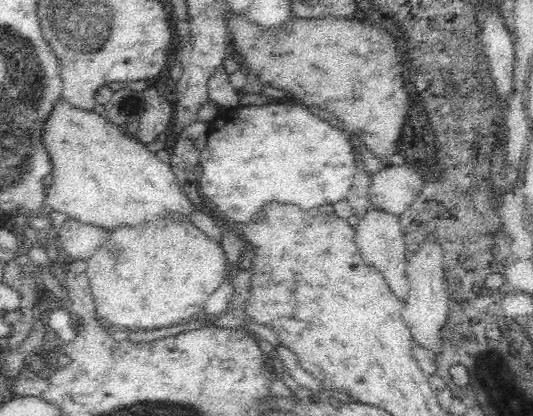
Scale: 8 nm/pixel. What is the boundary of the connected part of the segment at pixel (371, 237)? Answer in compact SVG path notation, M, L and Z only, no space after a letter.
M371 206L359 221L355 241L364 263L382 274L390 291L396 295L396 299L404 302L409 297L410 285L405 271L407 265L407 261L404 259L405 242L398 217Z

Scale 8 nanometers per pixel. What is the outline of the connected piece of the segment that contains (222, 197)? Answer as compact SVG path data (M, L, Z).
M272 102L266 106L222 108L209 124L206 148L199 156L202 176L198 178L198 186L220 208L218 216L226 216L236 224L252 222L258 210L270 202L296 204L304 211L320 205L332 207L347 198L356 172L355 150L346 136L347 132L310 114L304 105Z

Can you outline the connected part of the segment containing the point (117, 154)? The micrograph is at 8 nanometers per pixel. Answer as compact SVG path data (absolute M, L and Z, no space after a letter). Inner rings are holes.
M63 99L60 100L54 106L54 110L50 113L48 122L44 126L44 147L46 147L52 161L51 175L53 178L52 186L46 188L45 206L47 210L62 212L62 214L66 214L66 217L70 219L96 226L102 230L112 231L119 226L135 227L144 223L148 224L148 222L156 222L156 220L160 220L160 217L182 216L186 220L192 220L191 214L196 206L192 204L192 201L188 199L182 187L178 185L178 179L176 179L169 163L160 160L155 153L150 152L142 143L130 140L119 130L118 126L112 125L106 118L103 118L100 114L96 114L94 111L76 110L68 102L65 102Z

